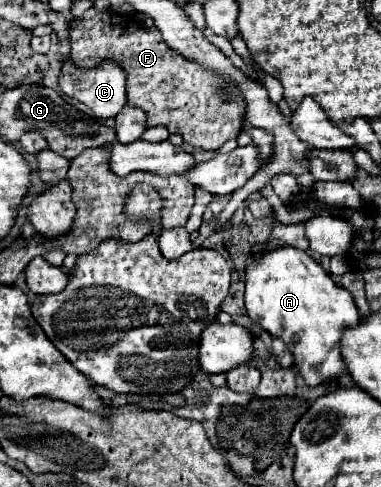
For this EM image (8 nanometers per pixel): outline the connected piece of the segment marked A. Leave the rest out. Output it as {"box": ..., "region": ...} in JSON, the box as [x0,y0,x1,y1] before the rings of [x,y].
{"box":[247,247,361,387],"region":[[[281,247],[251,255],[247,261],[247,315],[271,337],[289,343],[293,365],[309,387],[337,381],[345,371],[341,357],[341,337],[347,327],[357,327],[361,317],[351,293],[333,283],[323,267],[305,251]]]}

